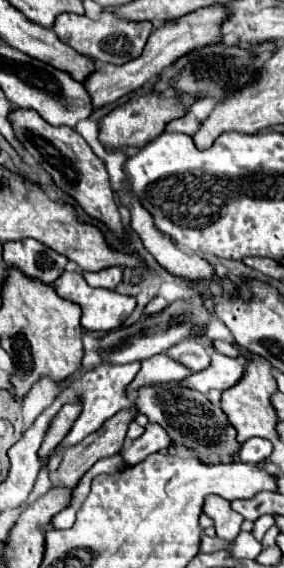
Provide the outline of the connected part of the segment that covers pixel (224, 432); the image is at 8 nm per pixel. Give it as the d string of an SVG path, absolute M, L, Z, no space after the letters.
M181 383L145 385L137 389L135 405L137 411L149 419L149 423L157 423L169 433L169 439L173 439L175 447L187 447L199 461L207 465L213 465L217 461L237 461L241 445L235 439L235 429L229 425L225 413L221 413L221 407L213 405L203 393L185 389Z

